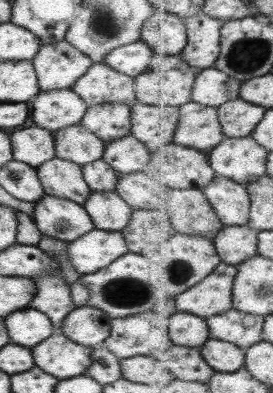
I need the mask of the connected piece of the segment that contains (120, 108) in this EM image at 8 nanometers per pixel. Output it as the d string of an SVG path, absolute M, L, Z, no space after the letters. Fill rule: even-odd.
M97 104L86 108L80 124L108 143L130 134L130 114L130 108L125 104Z

